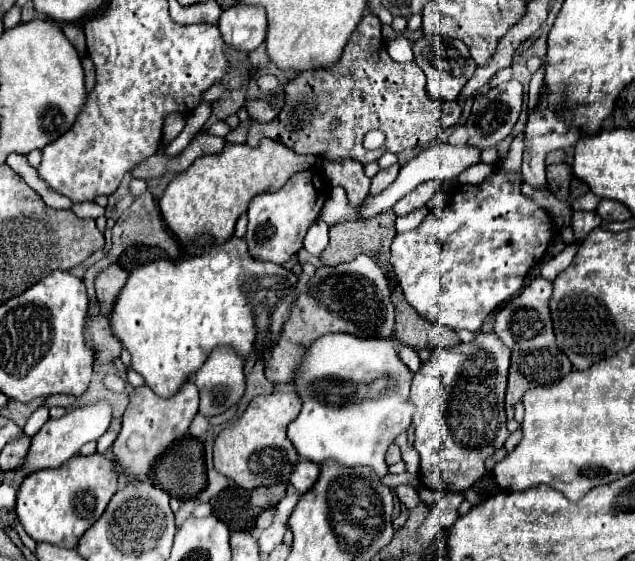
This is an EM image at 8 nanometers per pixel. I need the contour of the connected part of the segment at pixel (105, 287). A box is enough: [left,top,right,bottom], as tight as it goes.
[94,264,128,316]

